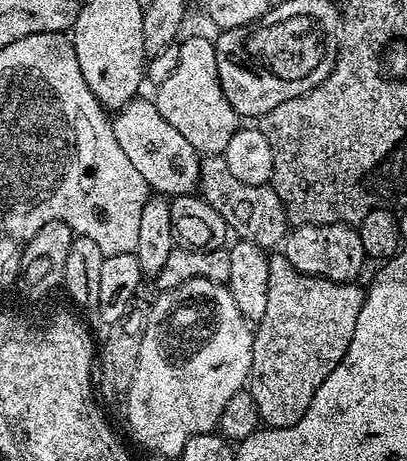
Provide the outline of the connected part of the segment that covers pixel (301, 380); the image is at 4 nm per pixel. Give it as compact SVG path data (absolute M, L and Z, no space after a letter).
M282 252L271 253L269 260L268 304L264 307L264 316L253 327L254 347L248 389L252 400L256 400L258 417L266 426L291 426L308 412L316 388L328 380L328 372L332 372L332 368L340 364L344 352L348 352L366 292L361 285L358 287L357 281L333 282L300 272Z

